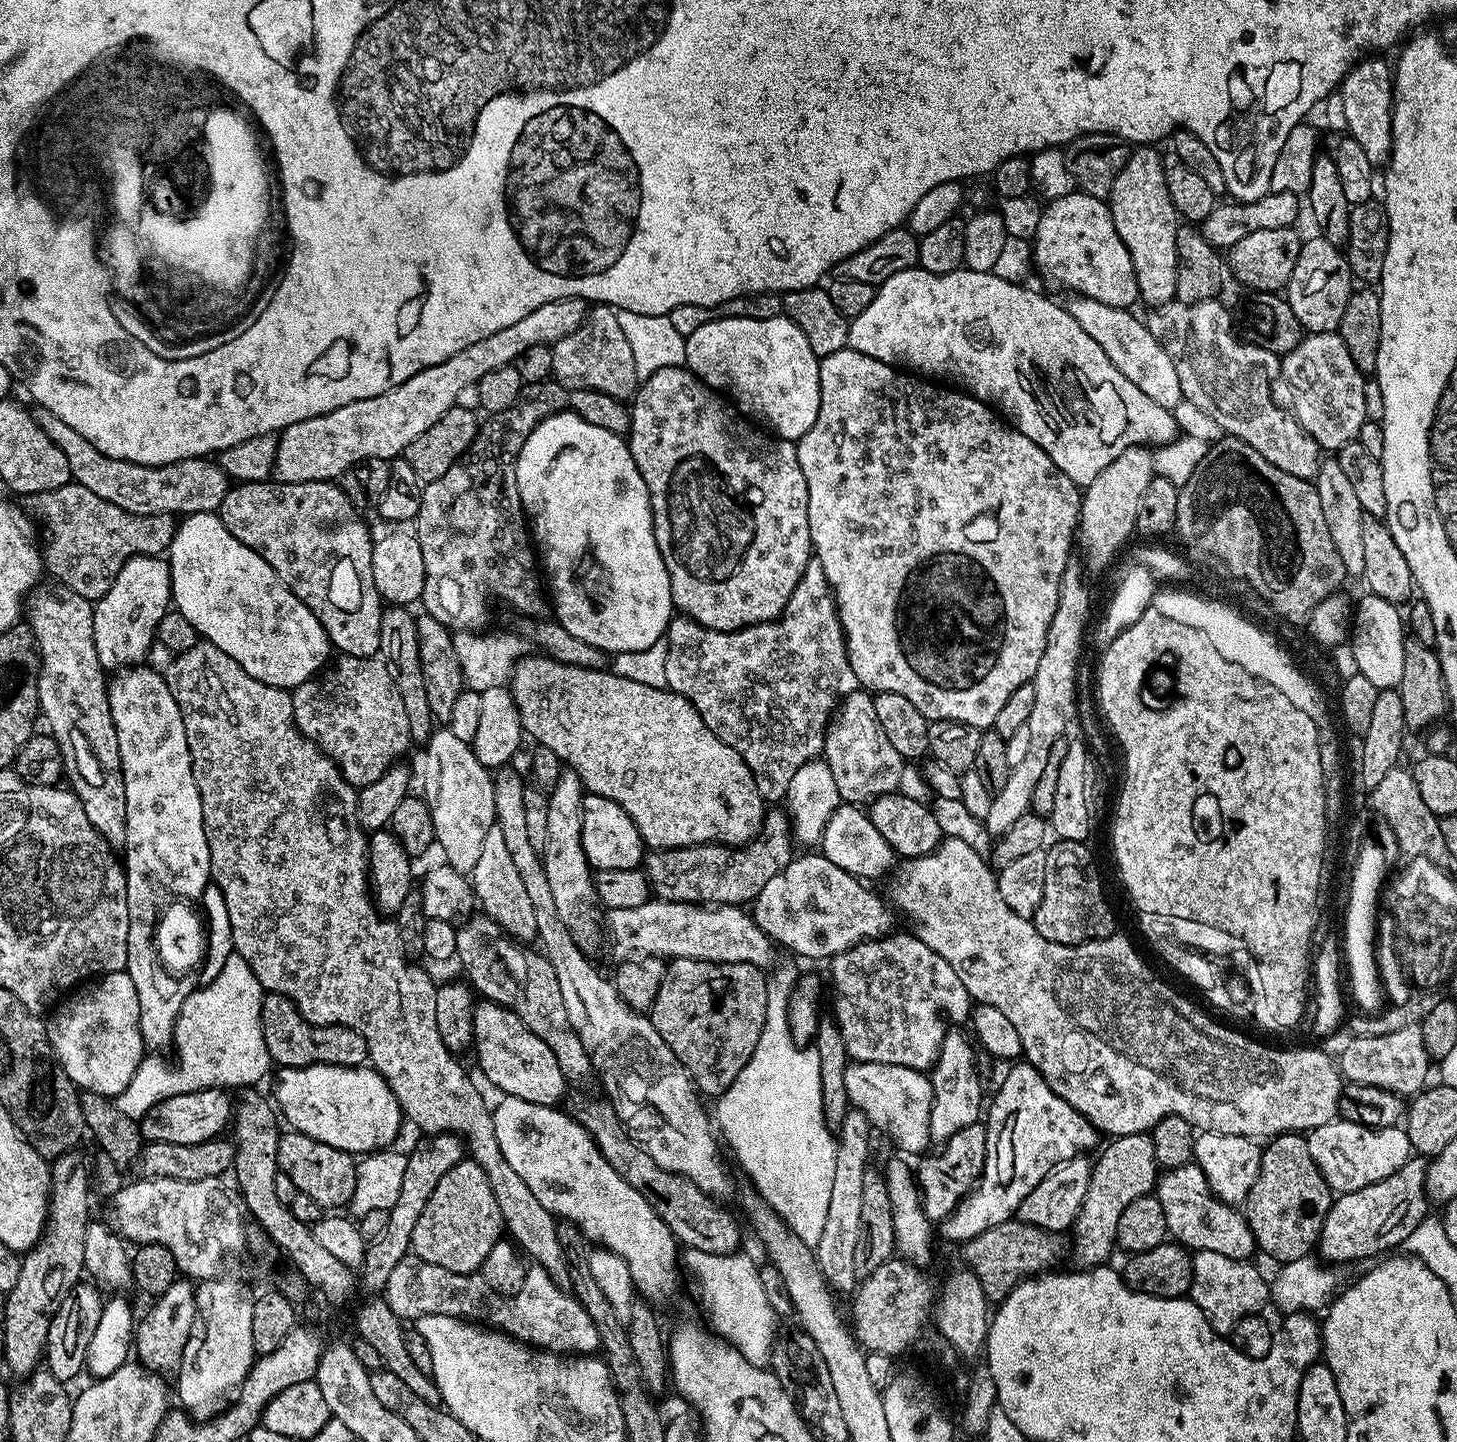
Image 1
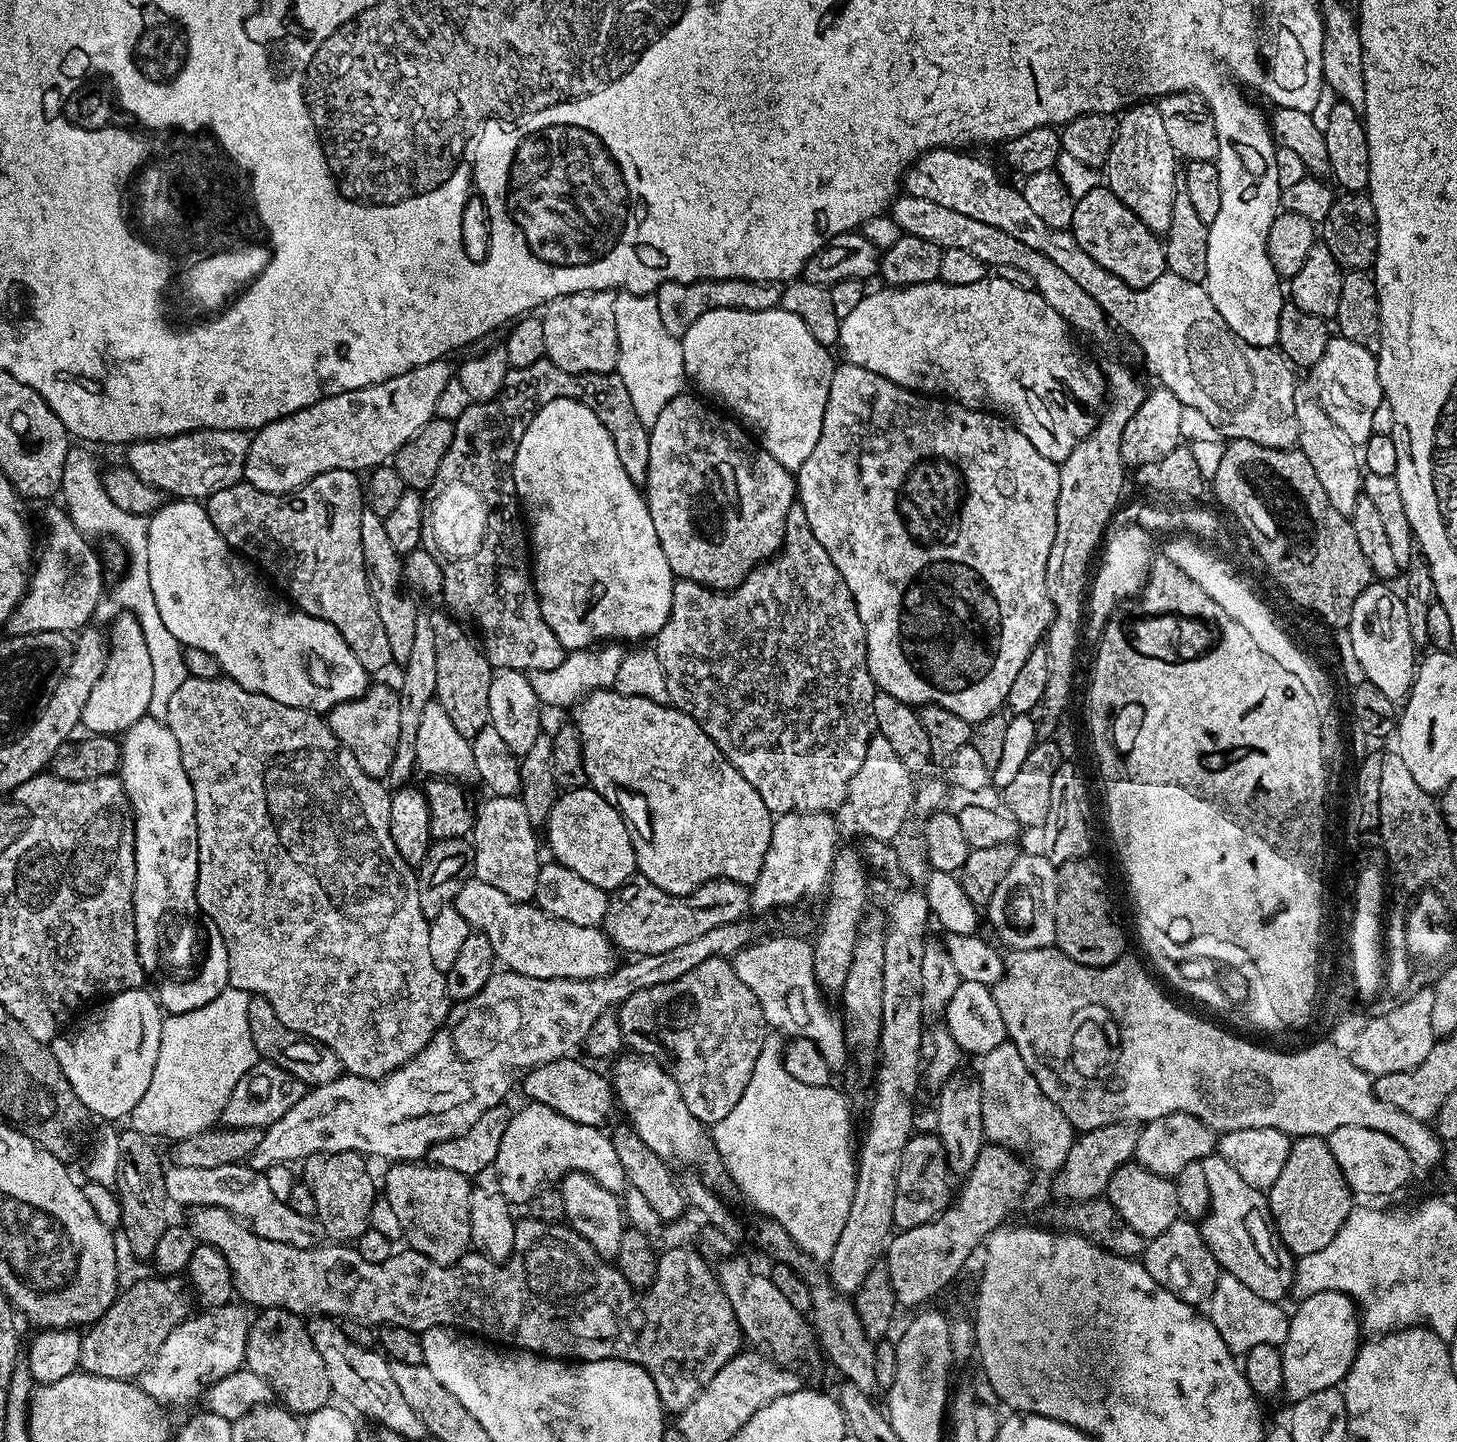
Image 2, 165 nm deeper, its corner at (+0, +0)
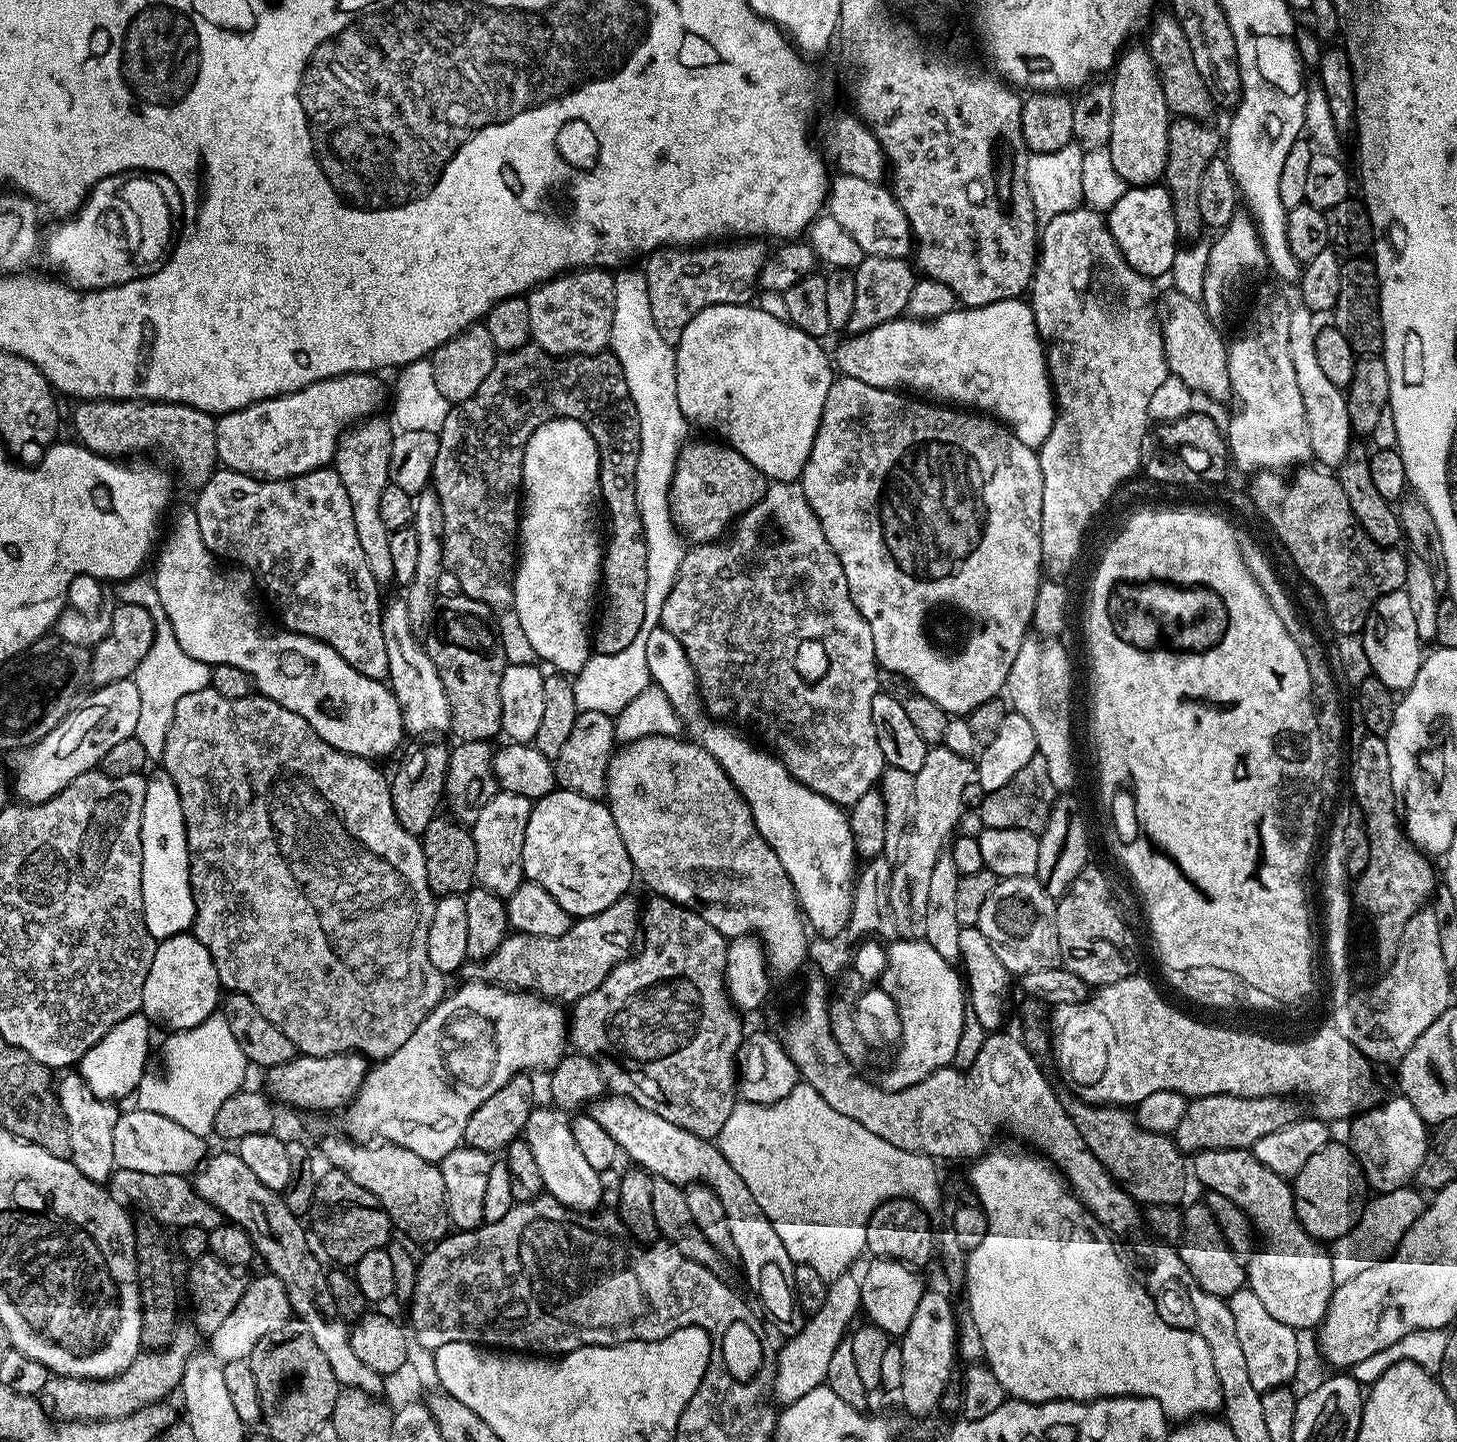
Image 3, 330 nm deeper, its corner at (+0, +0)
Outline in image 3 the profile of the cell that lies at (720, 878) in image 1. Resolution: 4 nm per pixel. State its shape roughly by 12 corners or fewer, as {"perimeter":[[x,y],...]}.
{"perimeter":[[634,896],[561,936],[513,931],[479,979],[564,1006],[633,955]]}

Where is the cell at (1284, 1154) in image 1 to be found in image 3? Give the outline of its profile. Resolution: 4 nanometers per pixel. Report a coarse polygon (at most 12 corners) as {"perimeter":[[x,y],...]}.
{"perimeter":[[1347,1143],[1291,1185],[1306,1234],[1335,1242],[1362,1218],[1368,1179]]}

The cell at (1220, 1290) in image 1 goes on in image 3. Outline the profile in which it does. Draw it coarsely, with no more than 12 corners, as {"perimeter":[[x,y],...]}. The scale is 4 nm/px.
{"perimeter":[[1248,1287],[1227,1297],[1250,1386],[1291,1385],[1297,1329]]}

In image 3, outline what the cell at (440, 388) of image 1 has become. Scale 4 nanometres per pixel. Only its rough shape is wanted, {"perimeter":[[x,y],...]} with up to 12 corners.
{"perimeter":[[351,372],[226,413],[219,463],[270,480],[329,467],[384,384]]}

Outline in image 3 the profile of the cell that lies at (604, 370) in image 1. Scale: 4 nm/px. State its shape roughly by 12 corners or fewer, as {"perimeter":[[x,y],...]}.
{"perimeter":[[561,274],[527,293],[552,356],[609,347],[615,275]]}

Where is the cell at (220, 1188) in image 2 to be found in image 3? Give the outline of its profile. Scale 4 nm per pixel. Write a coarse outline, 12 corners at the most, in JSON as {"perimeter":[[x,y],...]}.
{"perimeter":[[117,1167],[110,1188],[153,1221],[219,1228],[220,1211],[183,1175]]}

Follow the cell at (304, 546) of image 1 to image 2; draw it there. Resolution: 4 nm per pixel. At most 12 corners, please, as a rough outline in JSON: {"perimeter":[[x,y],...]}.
{"perimeter":[[357,473],[208,497],[224,541],[367,672],[393,663]]}

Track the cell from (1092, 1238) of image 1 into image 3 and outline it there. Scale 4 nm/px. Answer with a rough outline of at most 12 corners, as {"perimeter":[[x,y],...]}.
{"perimeter":[[1283,1096],[1189,1099],[1181,1152],[1251,1149],[1298,1119]]}

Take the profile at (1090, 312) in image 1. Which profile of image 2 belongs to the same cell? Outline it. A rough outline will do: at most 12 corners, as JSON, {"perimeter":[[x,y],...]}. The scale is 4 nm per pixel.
{"perimeter":[[897,195],[901,233],[1017,267],[1069,329],[1104,340],[1098,302],[998,226]]}

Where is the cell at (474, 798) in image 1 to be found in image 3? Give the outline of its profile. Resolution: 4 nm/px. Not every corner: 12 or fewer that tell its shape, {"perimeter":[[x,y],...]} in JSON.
{"perimeter":[[403,598],[383,605],[387,683],[409,737],[452,727]]}

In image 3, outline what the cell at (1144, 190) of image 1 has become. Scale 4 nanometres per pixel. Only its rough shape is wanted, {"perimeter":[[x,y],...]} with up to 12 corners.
{"perimeter":[[1147,47],[1110,83],[1107,150],[1128,186],[1157,183],[1170,113]]}

